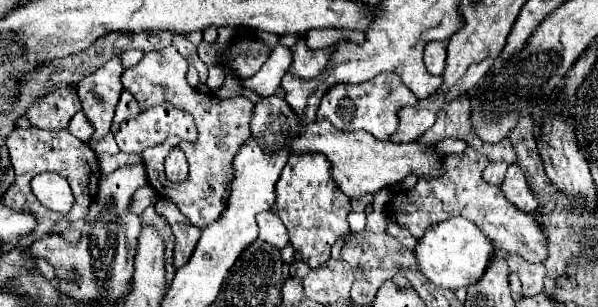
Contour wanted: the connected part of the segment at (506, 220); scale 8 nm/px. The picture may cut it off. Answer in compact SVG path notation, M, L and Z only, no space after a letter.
M466 148L462 154L446 154L442 158L444 174L428 180L420 178L418 186L412 188L412 194L408 192L408 200L412 198L412 204L404 212L410 216L410 222L402 222L402 226L408 228L414 238L420 238L420 234L424 234L430 224L442 222L452 216L462 216L472 220L496 250L516 252L528 262L544 262L548 256L546 236L536 218L532 214L524 214L522 210L516 210L516 206L512 206L512 202L504 198L504 192L498 186L488 184L482 178L482 170L486 166L488 158L472 148Z

